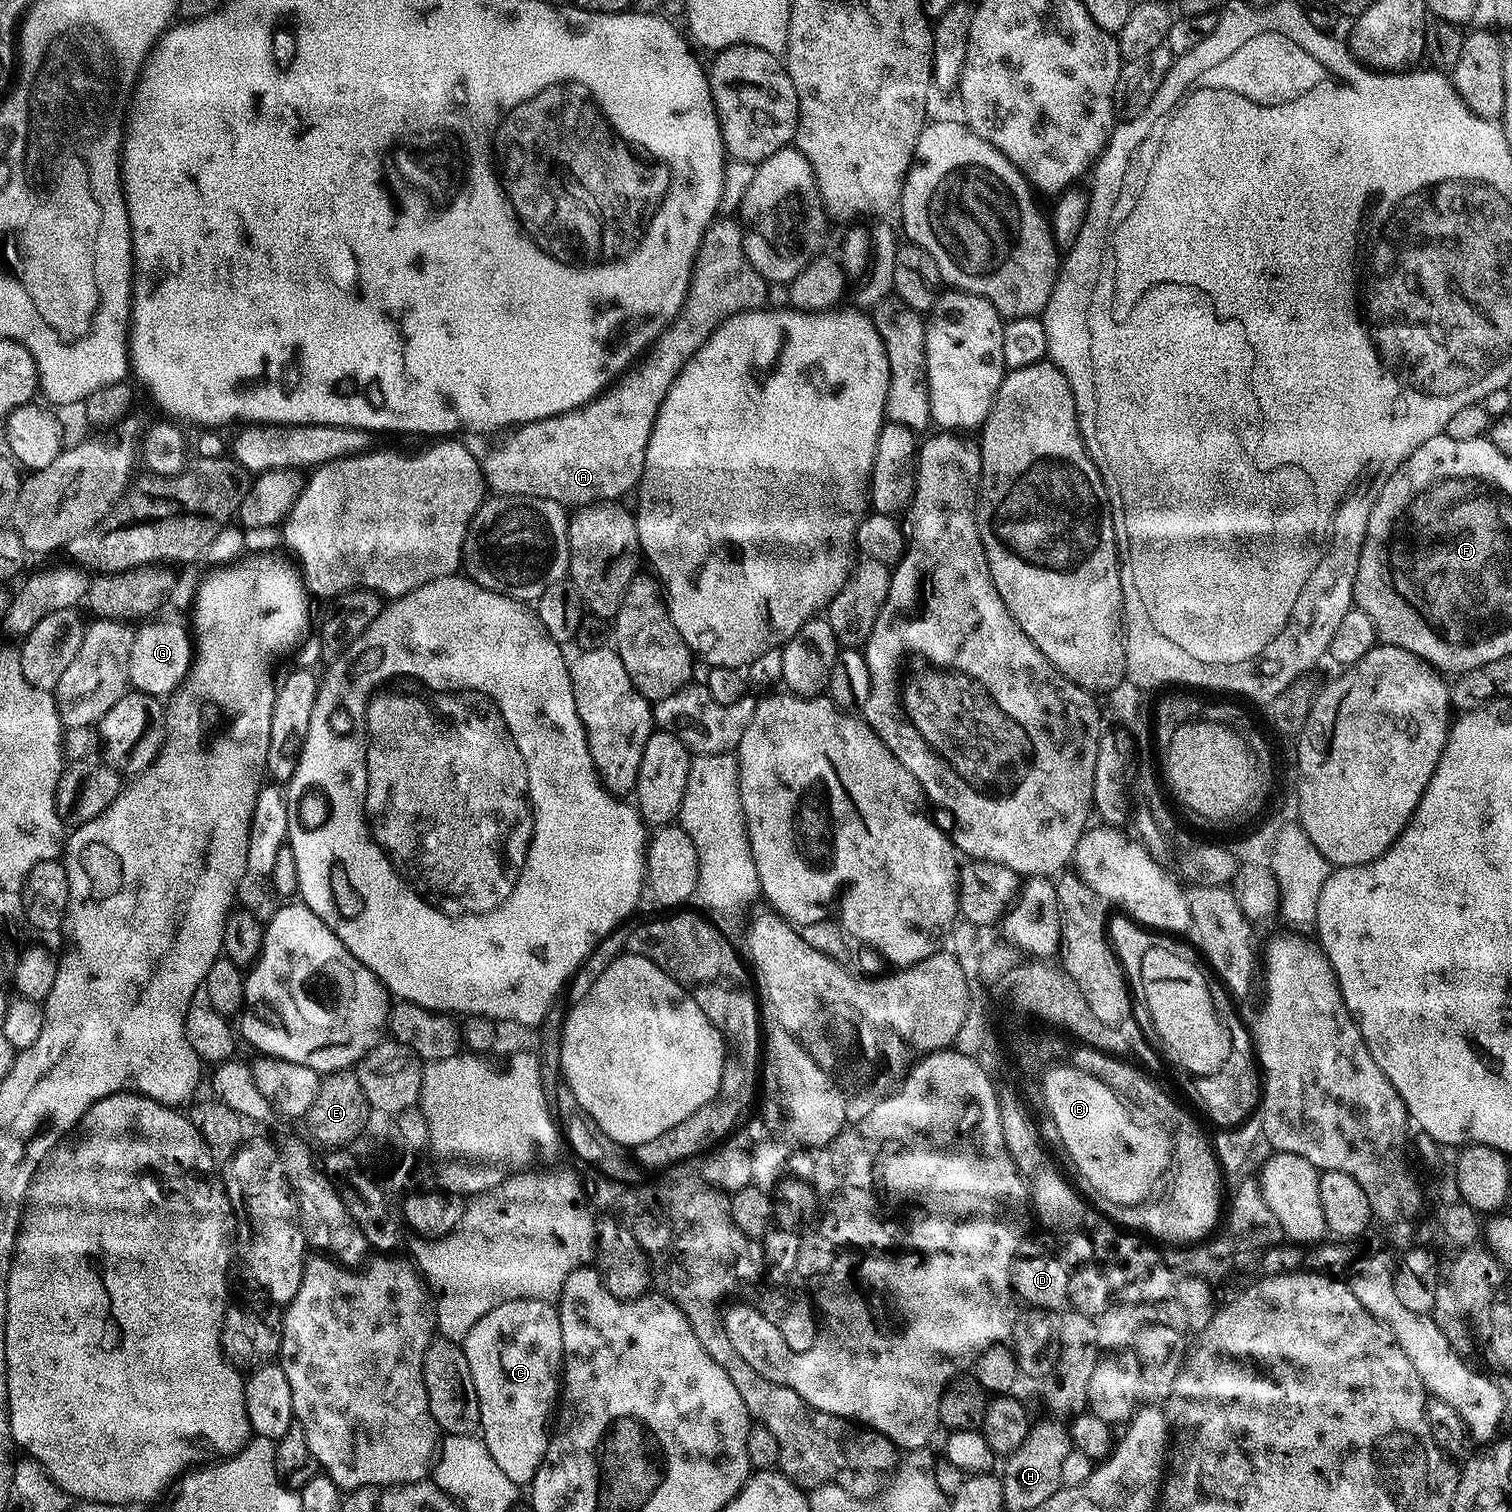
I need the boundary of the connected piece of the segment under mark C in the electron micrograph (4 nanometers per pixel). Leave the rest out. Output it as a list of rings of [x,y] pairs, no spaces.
[[[546,1300],[502,1302],[470,1326],[462,1347],[478,1390],[479,1435],[486,1450],[510,1482],[531,1485],[548,1449],[550,1421],[562,1387],[564,1347],[557,1305]]]

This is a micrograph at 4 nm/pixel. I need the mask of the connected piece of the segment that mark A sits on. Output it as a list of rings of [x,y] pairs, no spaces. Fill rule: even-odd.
[[[717,218],[712,221],[712,224],[704,232],[704,237],[700,243],[700,248],[696,251],[696,258],[692,261],[691,276],[688,279],[687,292],[683,297],[683,304],[679,308],[679,312],[667,328],[652,341],[650,347],[617,379],[615,382],[608,385],[600,395],[595,396],[583,408],[575,408],[569,412],[563,412],[557,416],[550,418],[542,418],[535,420],[529,424],[521,424],[511,433],[505,444],[497,446],[493,452],[488,452],[482,459],[482,480],[485,485],[488,484],[493,489],[493,493],[502,496],[533,496],[534,498],[542,498],[543,500],[553,500],[559,504],[567,506],[569,509],[575,510],[586,504],[599,504],[601,502],[616,502],[624,496],[628,491],[635,489],[639,485],[642,474],[644,473],[644,463],[646,462],[646,446],[650,442],[650,430],[654,430],[654,418],[658,414],[658,410],[662,406],[662,398],[666,398],[666,394],[670,390],[670,386],[674,382],[676,375],[682,370],[682,366],[686,366],[686,362],[692,355],[697,352],[706,342],[706,338],[710,338],[710,334],[720,325],[723,320],[730,318],[739,312],[753,311],[765,303],[764,300],[768,296],[769,285],[766,283],[763,276],[760,276],[754,270],[754,266],[746,258],[744,253],[744,232],[741,225],[735,224],[732,218]]]

